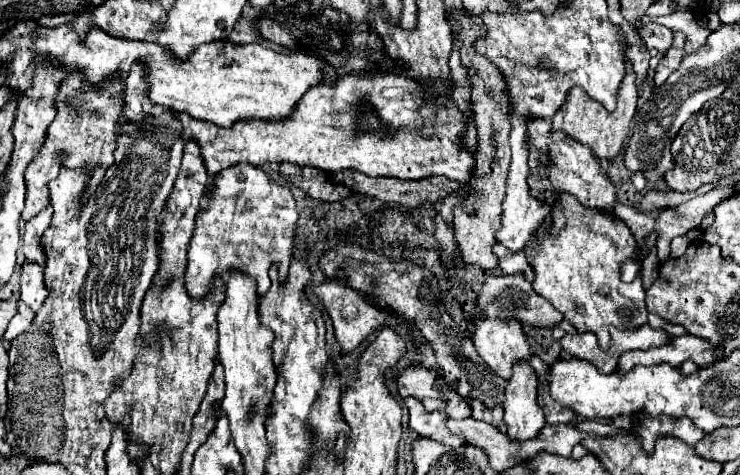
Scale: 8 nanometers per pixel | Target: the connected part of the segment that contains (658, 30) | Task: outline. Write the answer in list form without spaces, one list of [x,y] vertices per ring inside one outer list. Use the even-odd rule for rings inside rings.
[[[661,24],[641,26],[639,34],[641,34],[643,42],[645,42],[645,48],[647,50],[657,50],[661,56],[665,56],[667,50],[673,46],[673,34],[671,34],[671,30],[661,26]]]

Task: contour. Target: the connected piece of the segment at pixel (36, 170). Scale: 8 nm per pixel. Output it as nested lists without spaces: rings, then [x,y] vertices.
[[[73,72],[61,82],[59,94],[57,94],[57,116],[53,124],[47,130],[45,142],[35,154],[35,158],[29,162],[25,170],[25,184],[27,184],[27,196],[25,196],[25,210],[21,214],[21,222],[27,222],[35,214],[39,214],[49,204],[49,188],[47,184],[53,180],[53,176],[59,174],[61,166],[67,168],[87,168],[93,170],[91,182],[87,192],[95,192],[99,186],[107,166],[113,162],[113,150],[115,150],[115,124],[121,116],[123,100],[115,100],[115,92],[125,92],[123,84],[103,84],[103,88],[91,88],[79,72]]]

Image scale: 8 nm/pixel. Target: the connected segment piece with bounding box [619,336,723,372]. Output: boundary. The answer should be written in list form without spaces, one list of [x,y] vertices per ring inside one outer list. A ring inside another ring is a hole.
[[[681,336],[673,338],[671,344],[665,344],[661,348],[649,348],[645,352],[625,352],[619,360],[619,372],[627,372],[637,364],[653,366],[659,362],[667,362],[671,366],[681,366],[683,360],[691,358],[697,366],[709,366],[719,358],[719,352],[723,348],[711,348],[707,340],[701,340],[697,336]]]

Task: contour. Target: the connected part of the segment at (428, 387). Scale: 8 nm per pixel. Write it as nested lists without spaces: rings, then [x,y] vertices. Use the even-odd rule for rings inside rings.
[[[407,368],[401,378],[399,378],[399,396],[401,398],[407,398],[407,396],[413,396],[421,402],[425,402],[423,398],[429,398],[429,396],[437,396],[435,394],[435,384],[437,380],[437,374],[433,370],[427,370],[427,368]],[[419,374],[427,374],[425,378],[419,376]]]

